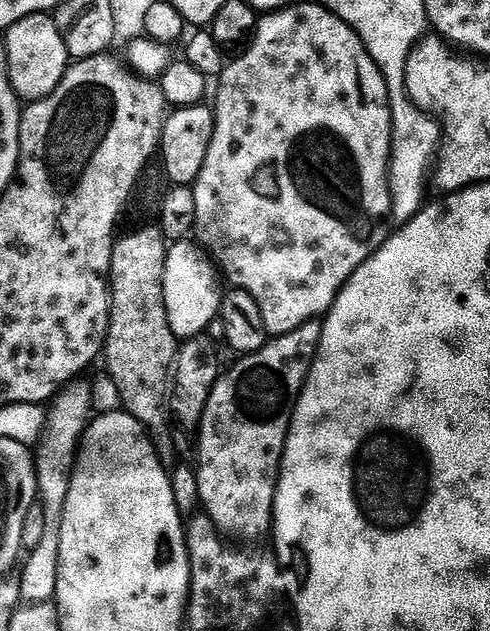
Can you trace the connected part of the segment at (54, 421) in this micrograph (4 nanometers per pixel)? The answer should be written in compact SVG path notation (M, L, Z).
M85 380L70 381L59 390L46 413L39 449L35 450L35 469L37 471L40 507L45 519L44 535L41 536L40 546L29 552L31 562L24 573L20 575L22 582L21 600L26 603L50 603L55 600L58 591L58 571L60 553L60 533L63 529L64 507L67 493L70 490L70 479L73 476L77 462L77 451L81 438L88 424L86 405L88 409L88 385Z

